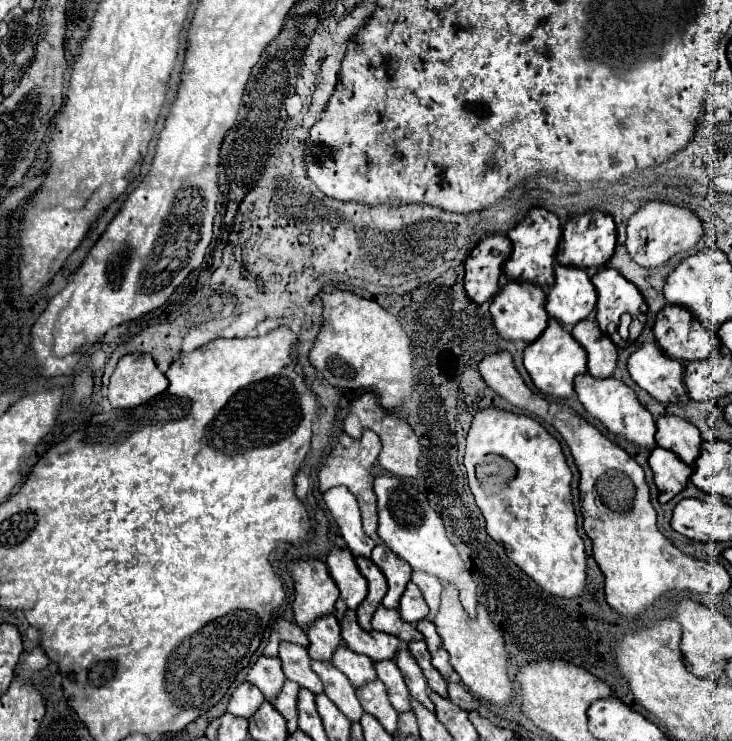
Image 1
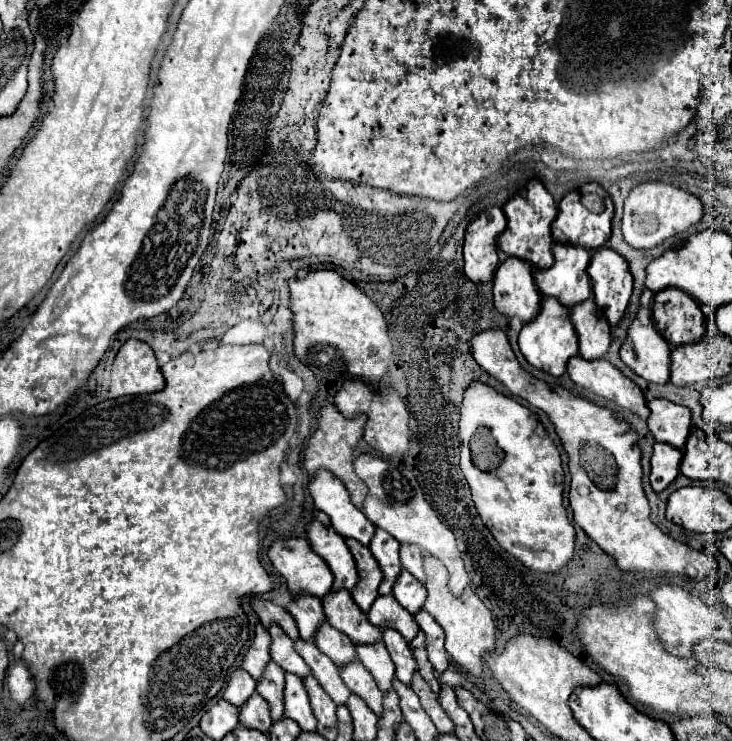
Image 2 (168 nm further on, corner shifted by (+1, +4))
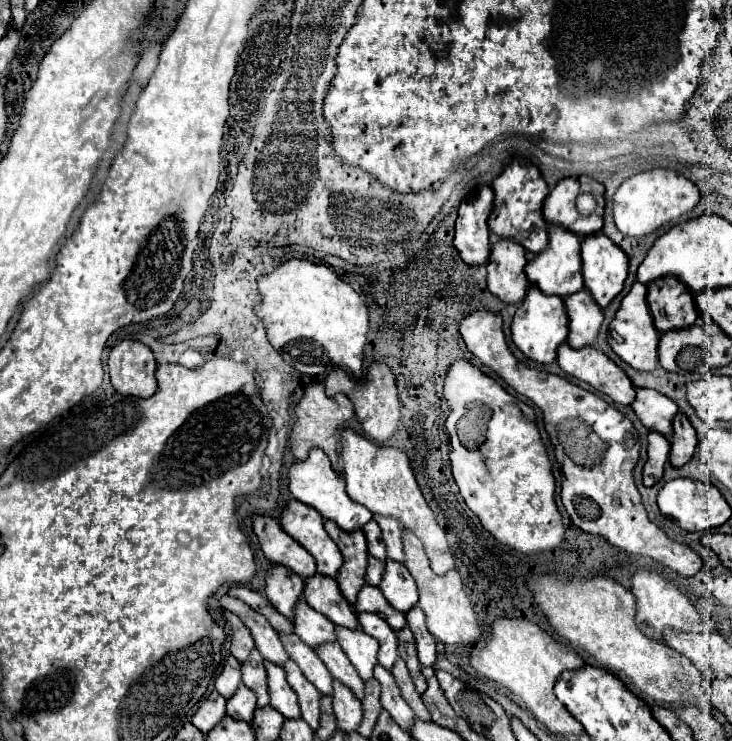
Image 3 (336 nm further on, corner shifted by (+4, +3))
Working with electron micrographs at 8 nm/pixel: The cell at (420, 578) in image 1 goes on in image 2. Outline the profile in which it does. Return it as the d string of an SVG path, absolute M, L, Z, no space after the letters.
M400 544L400 560L402 568L420 578L424 582L424 570L422 570L422 552L414 544Z

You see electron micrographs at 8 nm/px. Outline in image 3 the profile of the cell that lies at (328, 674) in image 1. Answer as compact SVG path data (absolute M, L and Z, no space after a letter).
M279 635L285 651L289 657L301 667L303 675L323 693L323 695L333 695L333 675L329 669L325 669L325 663L319 659L319 655L305 645L297 635Z

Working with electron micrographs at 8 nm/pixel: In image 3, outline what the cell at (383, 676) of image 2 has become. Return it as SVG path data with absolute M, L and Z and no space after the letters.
M337 627L337 639L343 651L347 653L349 661L359 671L361 679L365 681L373 679L373 667L379 663L377 661L379 643L365 631L353 631L347 627Z

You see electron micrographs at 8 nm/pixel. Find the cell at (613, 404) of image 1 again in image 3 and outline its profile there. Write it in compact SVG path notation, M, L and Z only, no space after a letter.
M563 343L557 351L557 363L567 375L589 383L597 391L609 395L615 403L631 405L635 399L635 387L629 377L595 347L573 349Z

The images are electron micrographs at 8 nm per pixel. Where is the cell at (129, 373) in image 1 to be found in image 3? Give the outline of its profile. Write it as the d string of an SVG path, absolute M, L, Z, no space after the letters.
M125 339L117 343L109 353L107 367L111 383L121 395L151 397L157 391L155 355L139 341Z

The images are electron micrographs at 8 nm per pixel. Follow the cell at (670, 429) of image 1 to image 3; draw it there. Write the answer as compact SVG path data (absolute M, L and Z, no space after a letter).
M637 389L637 399L631 407L649 431L657 431L665 437L673 435L673 417L679 413L679 407L669 397L653 389Z

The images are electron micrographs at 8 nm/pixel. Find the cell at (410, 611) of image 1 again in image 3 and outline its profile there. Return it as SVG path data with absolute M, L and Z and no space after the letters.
M391 559L387 561L379 589L383 591L385 599L401 613L407 613L419 601L417 583L413 581L411 573L405 569L403 563L397 563L397 561L391 561Z

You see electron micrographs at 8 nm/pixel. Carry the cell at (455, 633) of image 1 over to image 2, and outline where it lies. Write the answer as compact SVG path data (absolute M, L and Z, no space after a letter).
M426 554L424 556L424 572L426 572L426 590L428 598L424 604L424 610L434 616L434 620L444 628L446 634L446 652L452 656L452 660L468 674L482 678L482 658L486 652L494 650L496 642L496 626L490 616L490 610L484 606L484 602L466 588L462 596L452 596L448 592L448 574L444 564L436 558Z

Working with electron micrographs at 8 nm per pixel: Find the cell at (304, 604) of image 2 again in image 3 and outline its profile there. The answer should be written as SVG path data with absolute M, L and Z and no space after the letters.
M281 565L269 569L267 587L265 587L267 599L289 621L293 621L295 617L295 607L303 599L303 591L305 591L305 581L295 573L291 573L289 569Z

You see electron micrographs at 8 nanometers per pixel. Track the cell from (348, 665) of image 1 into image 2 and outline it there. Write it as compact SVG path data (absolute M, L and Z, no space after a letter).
M322 622L314 634L314 644L320 652L324 652L334 664L348 664L358 660L354 642L340 630L332 628L328 622Z

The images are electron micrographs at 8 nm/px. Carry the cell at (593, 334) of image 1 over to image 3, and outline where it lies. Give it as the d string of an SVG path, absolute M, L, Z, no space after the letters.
M579 291L563 299L565 309L569 315L569 339L567 343L573 349L583 349L597 343L601 323L603 323L603 311L593 301L589 291Z

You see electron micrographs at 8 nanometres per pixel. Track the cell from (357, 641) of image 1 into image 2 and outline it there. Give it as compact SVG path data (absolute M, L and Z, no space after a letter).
M330 590L324 594L322 608L326 614L326 620L350 636L354 644L366 644L366 642L378 642L380 628L368 622L368 616L356 606L348 590Z

